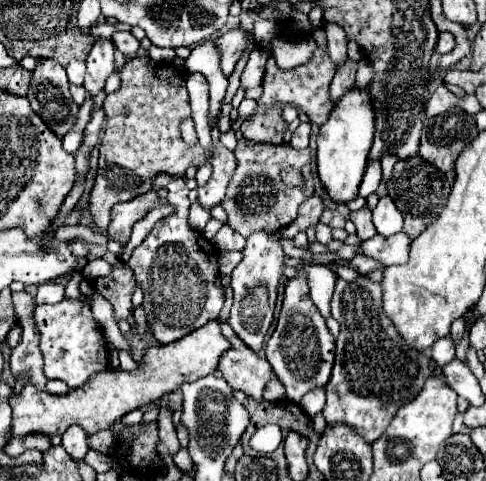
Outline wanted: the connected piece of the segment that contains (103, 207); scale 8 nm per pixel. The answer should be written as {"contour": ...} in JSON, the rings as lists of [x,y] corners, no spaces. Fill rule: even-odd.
{"contour":[[[136,55],[136,57],[128,59],[124,63],[124,67],[120,69],[122,87],[116,93],[108,95],[106,101],[104,101],[106,131],[104,131],[102,145],[100,145],[100,165],[102,165],[102,171],[96,175],[96,183],[94,183],[94,189],[90,193],[90,207],[88,207],[92,217],[94,217],[94,223],[102,231],[108,229],[110,209],[116,203],[130,201],[130,199],[134,199],[138,195],[148,193],[152,189],[152,181],[154,181],[154,177],[158,173],[166,173],[166,175],[172,175],[172,177],[184,177],[184,173],[186,173],[186,169],[190,165],[204,165],[206,161],[214,167],[216,173],[212,173],[212,179],[210,179],[208,185],[198,189],[200,203],[206,209],[212,209],[212,205],[222,203],[222,199],[226,195],[226,187],[228,187],[228,183],[230,183],[230,179],[234,175],[234,169],[236,169],[236,157],[220,141],[214,141],[210,149],[204,149],[202,145],[188,147],[188,145],[182,143],[180,123],[182,123],[182,119],[188,119],[192,115],[192,111],[190,111],[190,97],[188,97],[188,91],[186,91],[186,85],[184,85],[186,77],[188,77],[188,71],[178,69],[172,61],[162,61],[158,67],[152,67],[148,55]]]}

